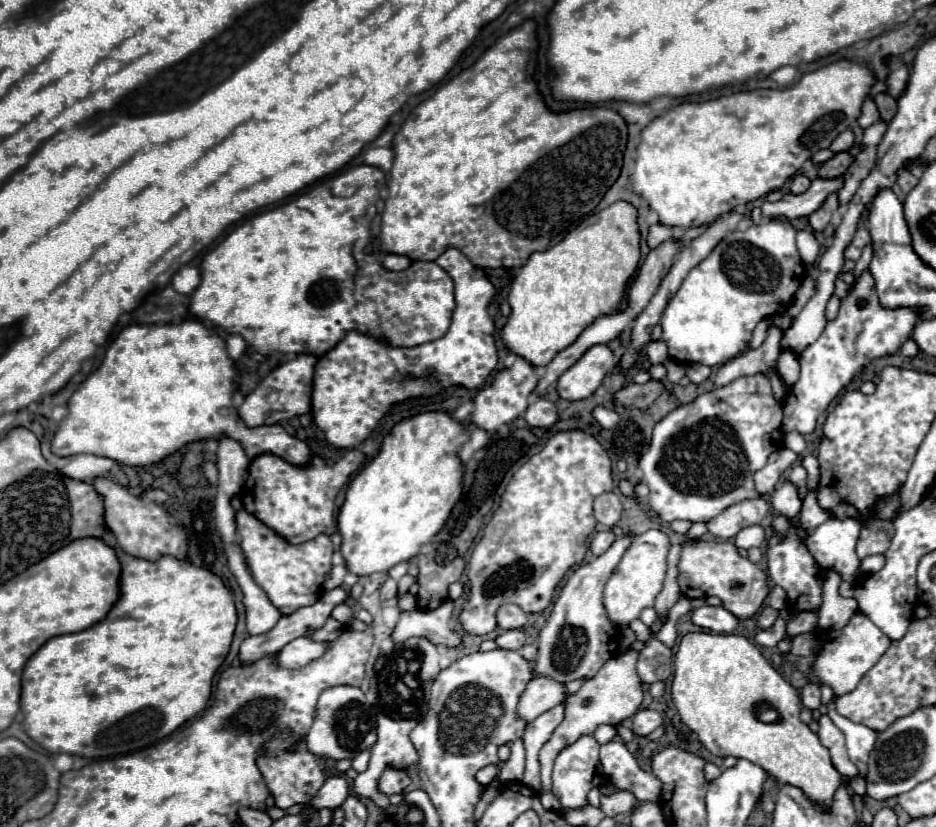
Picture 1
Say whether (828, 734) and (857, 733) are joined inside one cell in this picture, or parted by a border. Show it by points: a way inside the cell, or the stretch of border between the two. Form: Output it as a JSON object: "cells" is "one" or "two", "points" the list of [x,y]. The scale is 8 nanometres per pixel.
{"cells":"two","points":[[825,711],[833,720],[835,726],[845,735],[849,758],[859,769],[860,775]]}

